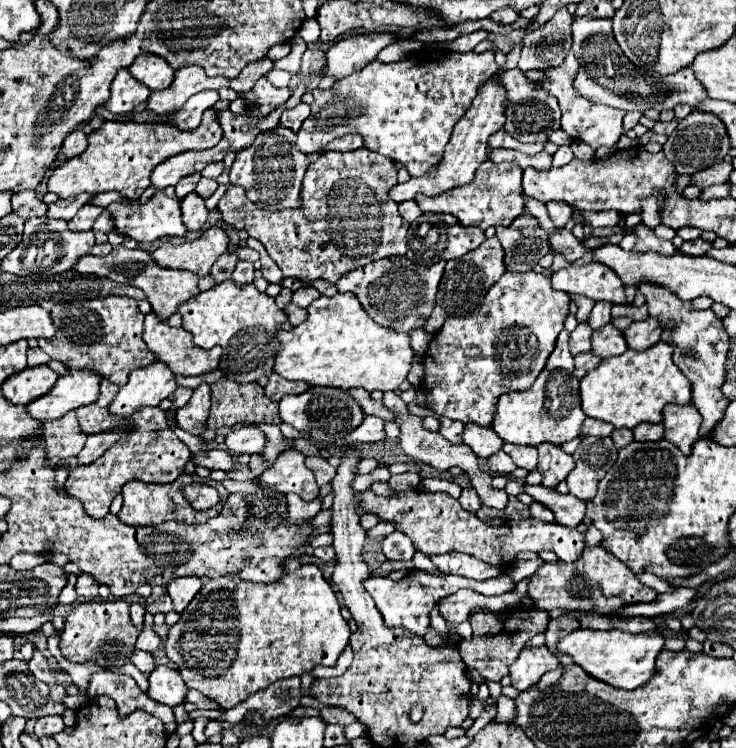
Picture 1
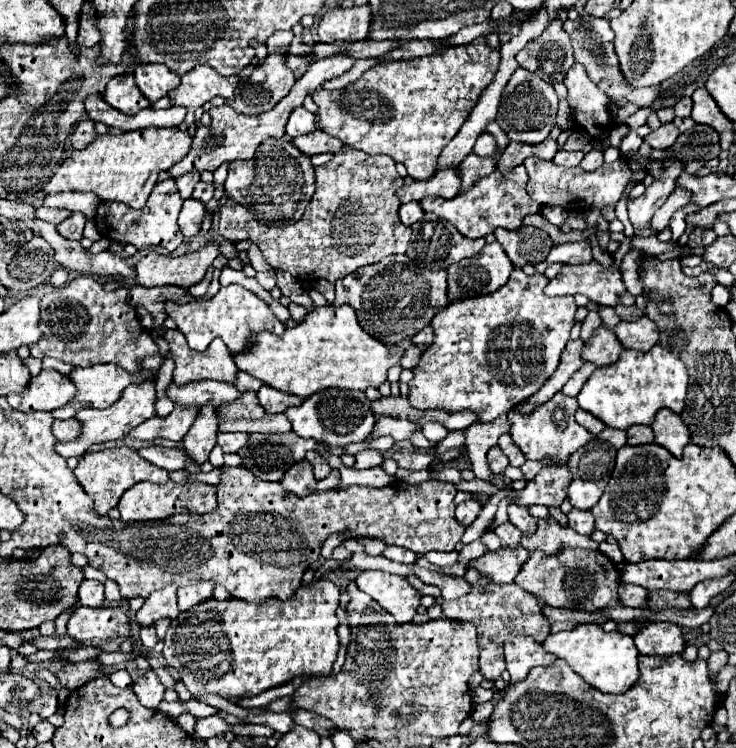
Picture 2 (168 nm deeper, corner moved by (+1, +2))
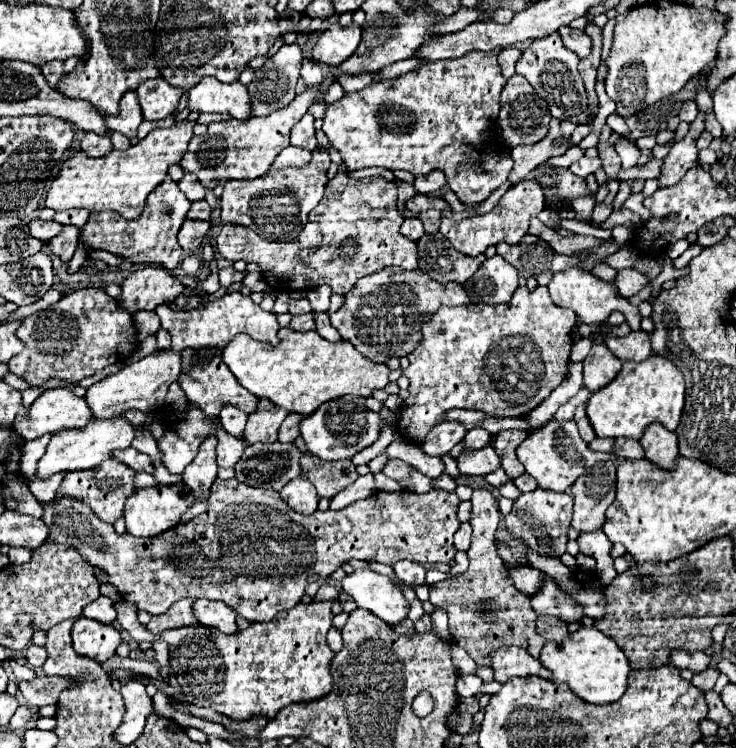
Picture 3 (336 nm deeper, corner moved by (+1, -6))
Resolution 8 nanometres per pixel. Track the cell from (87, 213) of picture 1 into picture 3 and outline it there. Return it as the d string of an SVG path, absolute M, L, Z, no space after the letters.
M64 226L62 232L50 240L50 252L58 256L62 262L68 262L76 250L76 244L78 244L78 228Z

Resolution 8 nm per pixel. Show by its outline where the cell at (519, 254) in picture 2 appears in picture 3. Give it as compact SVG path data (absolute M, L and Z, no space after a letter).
M526 234L514 246L502 242L496 246L496 250L524 278L538 278L542 272L550 270L552 256L554 256L554 250L550 250L550 246L542 238L530 234Z

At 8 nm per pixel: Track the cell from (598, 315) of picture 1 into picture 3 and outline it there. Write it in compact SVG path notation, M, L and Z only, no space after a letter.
M582 338L582 340L578 340L578 342L572 346L570 360L572 360L572 362L582 362L582 360L586 358L586 354L590 352L592 344L594 344L594 338Z

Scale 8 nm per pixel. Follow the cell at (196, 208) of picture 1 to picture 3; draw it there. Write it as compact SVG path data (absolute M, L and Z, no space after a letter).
M184 220L180 232L178 232L178 242L182 246L182 250L186 254L198 252L198 248L202 246L202 240L206 236L210 228L210 222L202 222L202 220Z

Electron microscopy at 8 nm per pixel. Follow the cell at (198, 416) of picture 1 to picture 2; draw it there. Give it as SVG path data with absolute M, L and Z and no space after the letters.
M210 404L200 406L198 410L198 420L190 426L190 432L184 436L184 450L198 462L204 464L208 460L210 450L216 444L216 434L218 434L218 420L216 420L216 410L210 408Z

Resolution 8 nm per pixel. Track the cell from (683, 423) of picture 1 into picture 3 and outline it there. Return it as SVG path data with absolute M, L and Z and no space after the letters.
M650 424L640 438L640 444L644 448L644 458L656 464L662 470L672 470L674 460L678 456L678 440L676 434L666 430L662 424Z

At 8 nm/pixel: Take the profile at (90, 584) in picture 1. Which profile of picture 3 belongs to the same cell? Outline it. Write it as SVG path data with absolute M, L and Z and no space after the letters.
M100 596L96 598L92 604L88 604L84 608L84 616L92 618L92 620L98 620L102 624L112 624L116 620L116 610L114 610L114 602L106 596Z

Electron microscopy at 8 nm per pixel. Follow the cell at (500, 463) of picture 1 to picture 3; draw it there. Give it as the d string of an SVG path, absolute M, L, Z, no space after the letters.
M486 446L480 450L462 448L456 462L458 462L458 470L466 476L480 476L480 474L488 474L500 468L500 458L492 446Z

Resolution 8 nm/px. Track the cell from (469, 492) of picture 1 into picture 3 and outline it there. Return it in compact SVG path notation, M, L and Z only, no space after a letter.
M464 522L462 526L460 526L460 530L454 534L454 546L456 546L456 550L468 550L468 546L470 546L470 534L472 534L472 528L470 528L470 524L468 522Z

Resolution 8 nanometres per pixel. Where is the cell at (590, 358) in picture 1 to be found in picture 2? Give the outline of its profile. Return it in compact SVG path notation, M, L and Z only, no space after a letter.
M584 362L584 366L566 382L566 386L562 388L562 392L566 394L566 396L576 396L578 392L580 392L580 388L584 386L584 382L590 378L590 374L594 372L594 364L590 364L590 362Z

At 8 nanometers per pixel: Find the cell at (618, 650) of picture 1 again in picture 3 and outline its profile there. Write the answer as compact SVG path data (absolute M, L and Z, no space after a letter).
M584 626L562 642L546 642L538 660L552 672L554 684L568 684L578 698L590 704L612 704L626 692L630 664L618 644L596 628Z

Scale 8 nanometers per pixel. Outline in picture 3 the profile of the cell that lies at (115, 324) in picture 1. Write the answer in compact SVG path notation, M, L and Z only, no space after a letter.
M102 288L76 290L46 310L30 314L22 320L18 338L26 344L26 348L14 356L14 360L8 360L8 368L30 386L40 386L50 378L70 382L82 380L92 376L96 370L124 362L138 346L132 316L118 308L118 302Z

